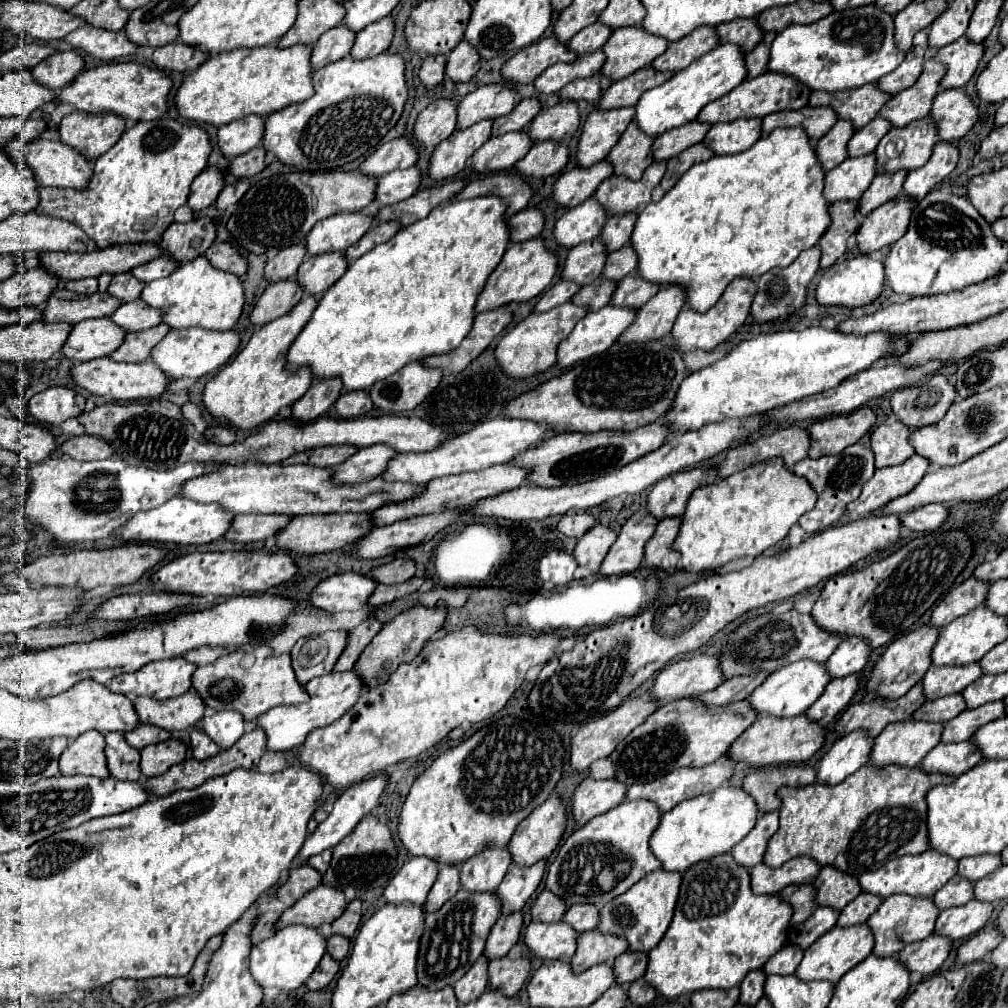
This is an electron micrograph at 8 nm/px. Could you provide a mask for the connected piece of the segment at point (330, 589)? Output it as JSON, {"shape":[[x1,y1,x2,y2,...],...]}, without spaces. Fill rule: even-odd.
{"shape":[[353,572,333,574,315,586,307,596,307,600,313,608,325,612,357,610,367,604,375,586,377,586,375,580,363,574,353,574]]}

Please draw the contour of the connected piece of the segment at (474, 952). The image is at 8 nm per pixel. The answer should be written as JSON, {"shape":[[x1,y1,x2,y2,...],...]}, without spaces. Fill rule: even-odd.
{"shape":[[459,890,439,910,427,914,425,932,419,946,419,960,417,960,419,984,439,990,457,982,483,954,485,940,499,914,501,910,499,910,499,898,495,898,495,890,479,894,471,894,469,890]]}

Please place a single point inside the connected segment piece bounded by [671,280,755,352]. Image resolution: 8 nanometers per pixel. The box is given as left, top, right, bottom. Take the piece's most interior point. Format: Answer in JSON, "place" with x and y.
{"place":[693,331]}

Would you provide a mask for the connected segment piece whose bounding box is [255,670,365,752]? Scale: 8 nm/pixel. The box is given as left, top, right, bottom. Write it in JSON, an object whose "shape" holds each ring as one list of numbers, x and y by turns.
{"shape":[[353,670,331,672,331,674,311,680,309,684,305,684,305,692,309,694,309,702,297,704,297,706,271,708,271,710,267,710,267,714,261,714,255,720,257,728,265,730,267,750,285,752,285,750,293,750,293,748,301,746,305,742,309,730,317,730,317,728,329,726,331,722,339,720,355,704,355,700,361,696,363,690,365,690,365,684,361,682,361,678]]}

